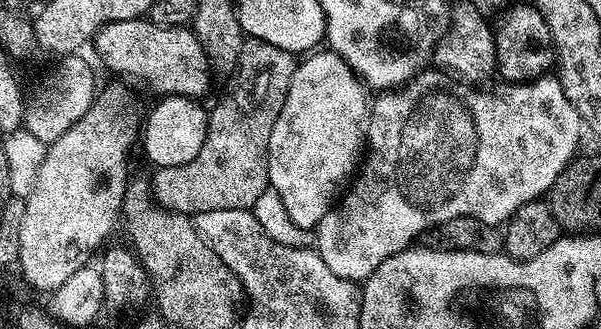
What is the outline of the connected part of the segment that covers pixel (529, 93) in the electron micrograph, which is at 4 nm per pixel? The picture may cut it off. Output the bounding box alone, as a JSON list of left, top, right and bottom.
[317,73,585,281]

